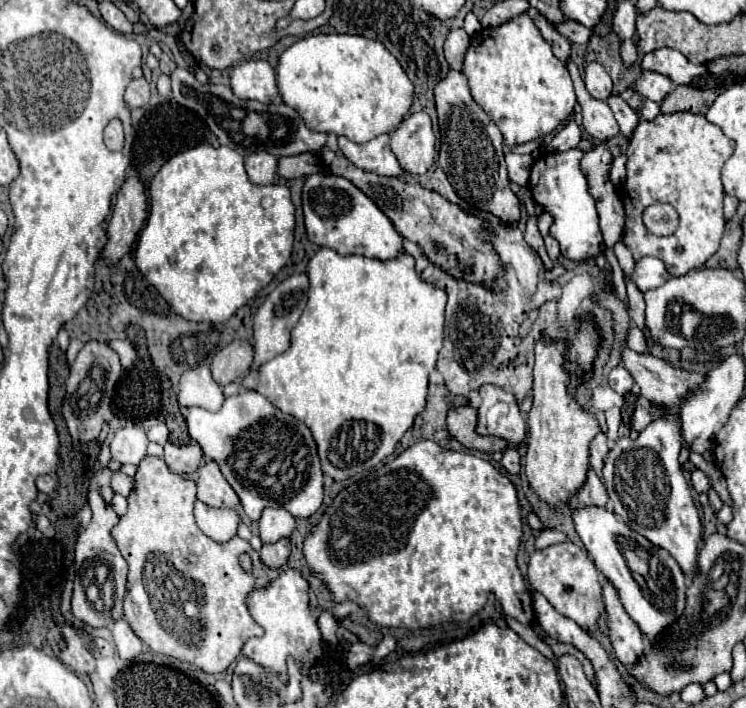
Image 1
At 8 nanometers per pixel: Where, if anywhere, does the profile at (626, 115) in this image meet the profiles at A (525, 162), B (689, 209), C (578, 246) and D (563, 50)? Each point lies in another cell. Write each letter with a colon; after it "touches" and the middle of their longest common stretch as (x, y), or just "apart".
A: apart
B: touches (634, 128)
C: apart
D: apart

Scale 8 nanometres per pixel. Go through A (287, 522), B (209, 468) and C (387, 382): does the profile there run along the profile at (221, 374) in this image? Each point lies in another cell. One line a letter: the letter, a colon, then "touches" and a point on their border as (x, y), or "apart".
A: apart
B: apart
C: touches (245, 373)

